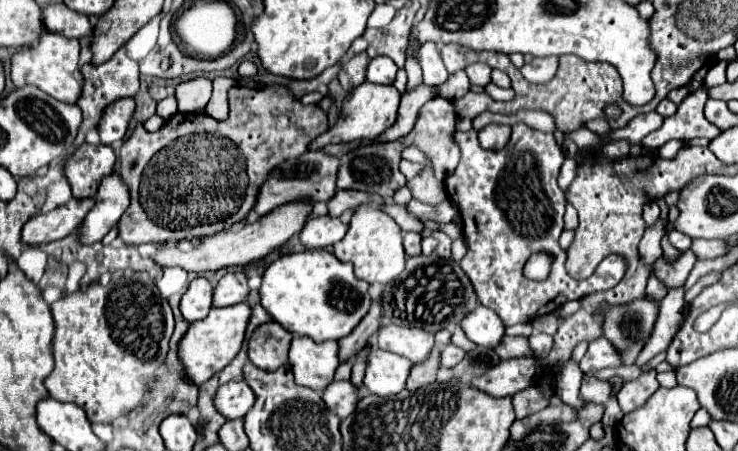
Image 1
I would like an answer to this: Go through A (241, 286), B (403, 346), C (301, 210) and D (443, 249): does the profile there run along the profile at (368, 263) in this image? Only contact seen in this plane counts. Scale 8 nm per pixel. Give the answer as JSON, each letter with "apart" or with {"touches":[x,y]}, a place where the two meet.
{"A":"apart","B":"apart","C":"apart","D":"apart"}

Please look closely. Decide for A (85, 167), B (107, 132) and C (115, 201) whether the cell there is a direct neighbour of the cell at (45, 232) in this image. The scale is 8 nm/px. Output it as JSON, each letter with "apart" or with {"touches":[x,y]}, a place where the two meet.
{"A":{"touches":[83,198]},"B":"apart","C":{"touches":[86,214]}}

